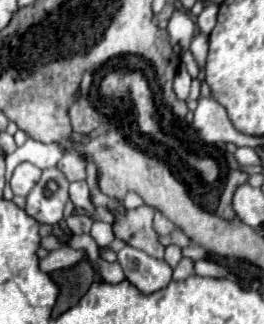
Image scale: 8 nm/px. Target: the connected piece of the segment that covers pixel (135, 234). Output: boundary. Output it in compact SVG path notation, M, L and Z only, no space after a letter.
M142 204L140 208L134 210L118 210L118 208L108 208L108 212L114 216L114 236L130 244L132 248L144 250L146 254L154 258L164 258L164 246L152 226L154 220L154 208Z

